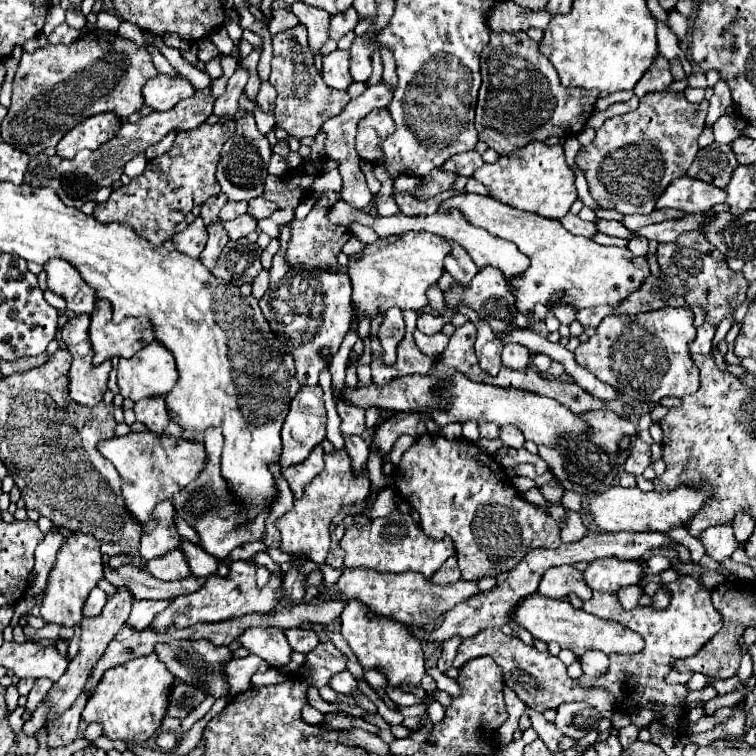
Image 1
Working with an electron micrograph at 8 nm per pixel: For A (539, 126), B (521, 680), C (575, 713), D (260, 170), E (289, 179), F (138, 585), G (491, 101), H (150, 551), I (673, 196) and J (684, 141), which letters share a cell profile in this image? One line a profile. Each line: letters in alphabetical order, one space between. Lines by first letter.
A G
B
C
D
E
F
H
I
J

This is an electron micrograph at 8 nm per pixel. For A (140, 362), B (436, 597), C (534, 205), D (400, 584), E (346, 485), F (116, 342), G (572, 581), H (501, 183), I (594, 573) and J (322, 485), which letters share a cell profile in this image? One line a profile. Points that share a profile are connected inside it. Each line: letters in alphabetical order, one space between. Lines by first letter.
A
B D
C H
E J
F
G
I

